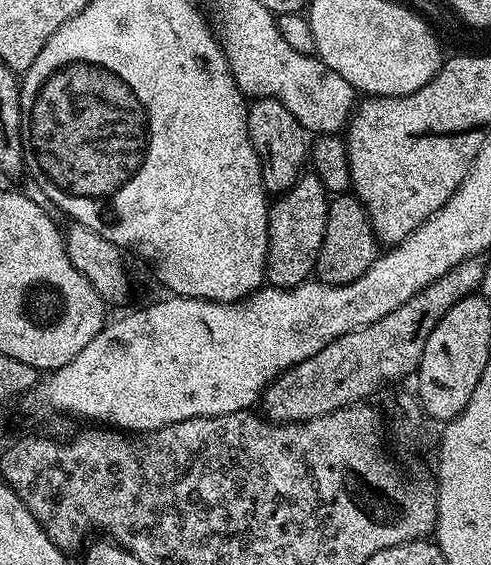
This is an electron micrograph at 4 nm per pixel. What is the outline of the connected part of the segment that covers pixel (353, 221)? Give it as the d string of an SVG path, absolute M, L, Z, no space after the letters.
M352 193L332 196L329 200L323 245L317 250L316 278L331 287L350 283L367 273L378 254L377 234L373 232L373 222L369 220L360 199Z

